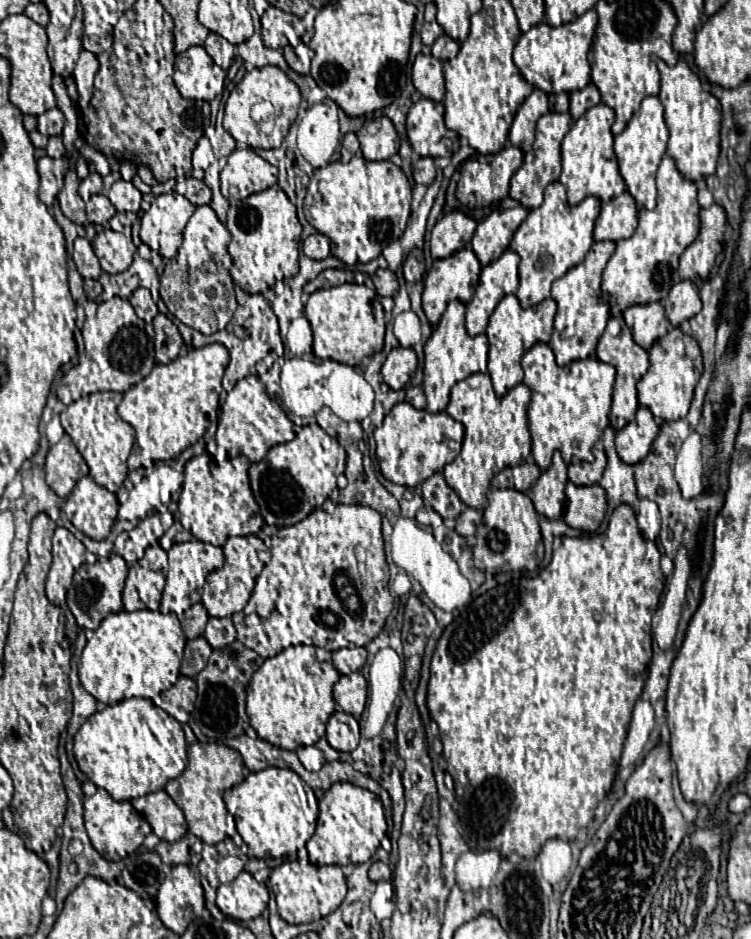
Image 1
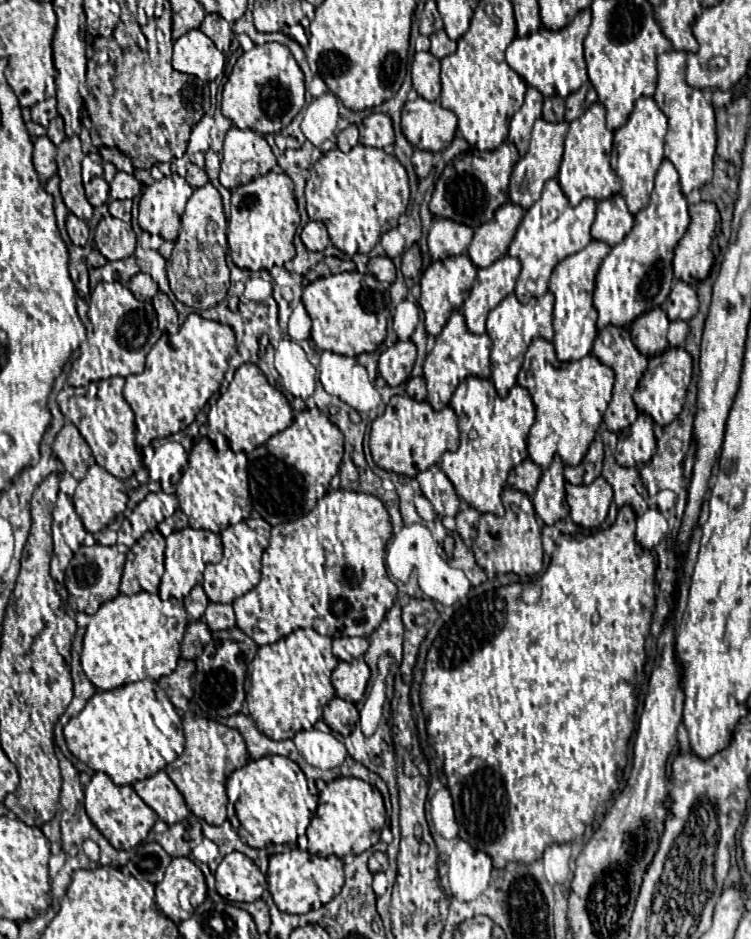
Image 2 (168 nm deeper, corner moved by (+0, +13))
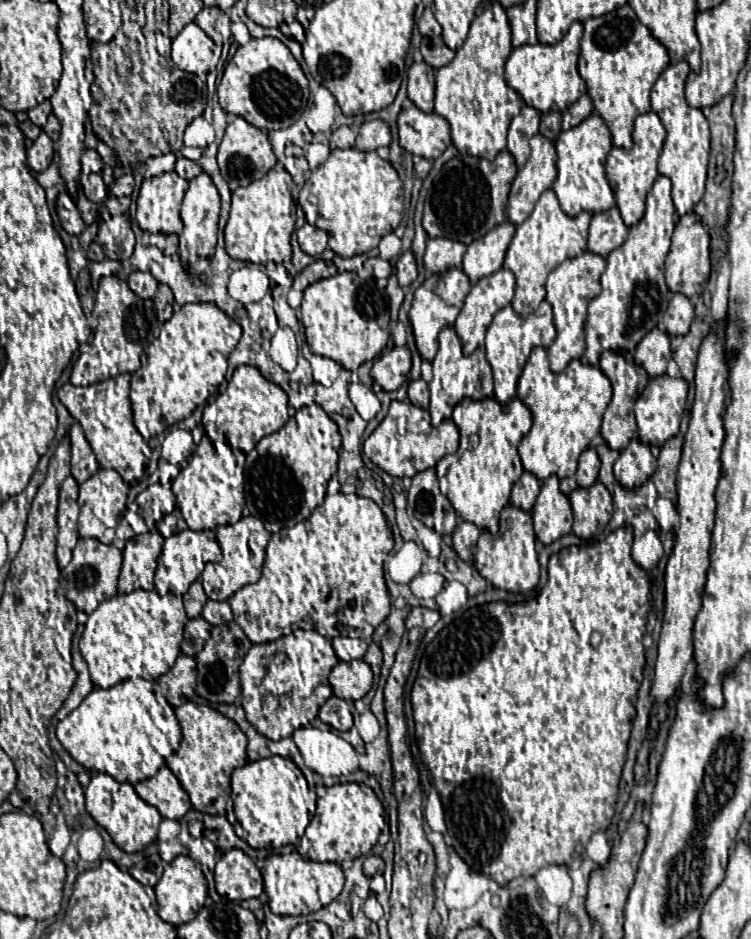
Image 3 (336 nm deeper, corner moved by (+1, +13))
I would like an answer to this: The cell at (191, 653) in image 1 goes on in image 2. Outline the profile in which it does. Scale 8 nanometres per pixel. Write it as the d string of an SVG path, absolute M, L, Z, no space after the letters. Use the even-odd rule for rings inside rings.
M198 621L190 623L186 633L184 633L184 641L182 641L182 657L184 659L198 659L204 645L212 639L212 632L206 623Z

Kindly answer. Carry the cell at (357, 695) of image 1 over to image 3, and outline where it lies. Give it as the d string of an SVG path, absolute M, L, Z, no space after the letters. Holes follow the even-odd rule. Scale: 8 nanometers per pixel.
M363 659L339 661L329 675L329 683L333 687L333 695L357 701L371 689L373 671Z

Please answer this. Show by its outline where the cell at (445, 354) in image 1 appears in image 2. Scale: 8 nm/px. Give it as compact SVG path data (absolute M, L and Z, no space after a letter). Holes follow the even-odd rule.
M454 311L450 315L424 363L424 379L428 383L426 401L432 405L434 411L440 411L450 403L458 383L462 383L466 377L490 377L490 349L492 341L488 335L472 335L468 333L468 329L464 329L464 317L460 311Z

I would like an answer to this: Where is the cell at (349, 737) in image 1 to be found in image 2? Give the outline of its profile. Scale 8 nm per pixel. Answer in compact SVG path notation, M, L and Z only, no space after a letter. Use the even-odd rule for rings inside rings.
M334 697L324 707L324 717L322 719L334 733L340 733L342 737L348 737L348 733L352 733L352 729L359 721L359 713L355 704L344 701L340 697Z

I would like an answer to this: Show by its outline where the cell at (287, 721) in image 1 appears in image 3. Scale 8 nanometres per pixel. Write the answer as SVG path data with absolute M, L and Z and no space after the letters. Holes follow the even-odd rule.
M295 629L291 635L277 641L253 645L241 665L241 705L245 709L247 721L271 741L279 741L283 737L289 737L295 729L307 727L317 717L321 705L333 695L327 677L337 661L339 659L331 647L331 639L319 635L317 631Z

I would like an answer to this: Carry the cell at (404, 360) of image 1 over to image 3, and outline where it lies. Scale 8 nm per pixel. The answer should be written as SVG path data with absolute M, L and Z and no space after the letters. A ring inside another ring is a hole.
M393 347L385 355L381 355L373 369L371 377L375 383L379 383L385 391L399 389L407 379L411 371L411 353L407 347Z

